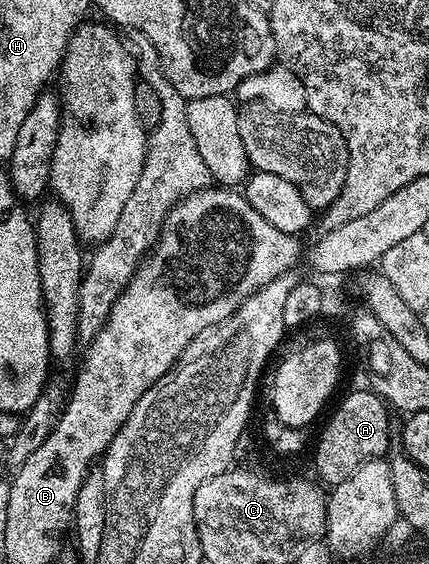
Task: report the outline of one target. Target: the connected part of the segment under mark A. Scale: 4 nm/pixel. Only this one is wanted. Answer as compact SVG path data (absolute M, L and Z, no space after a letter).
M369 388L352 391L343 400L342 406L332 410L329 411L330 419L327 420L318 443L314 442L312 446L314 470L319 474L317 477L323 483L326 481L331 487L348 480L348 476L352 476L356 468L360 468L371 458L382 458L385 455L385 450L390 446L391 414L386 402Z

